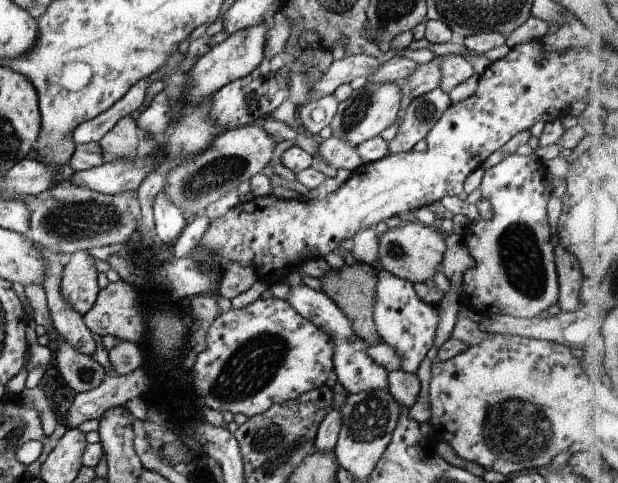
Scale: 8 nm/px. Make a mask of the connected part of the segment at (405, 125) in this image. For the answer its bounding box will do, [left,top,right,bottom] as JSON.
[389,87,451,154]

